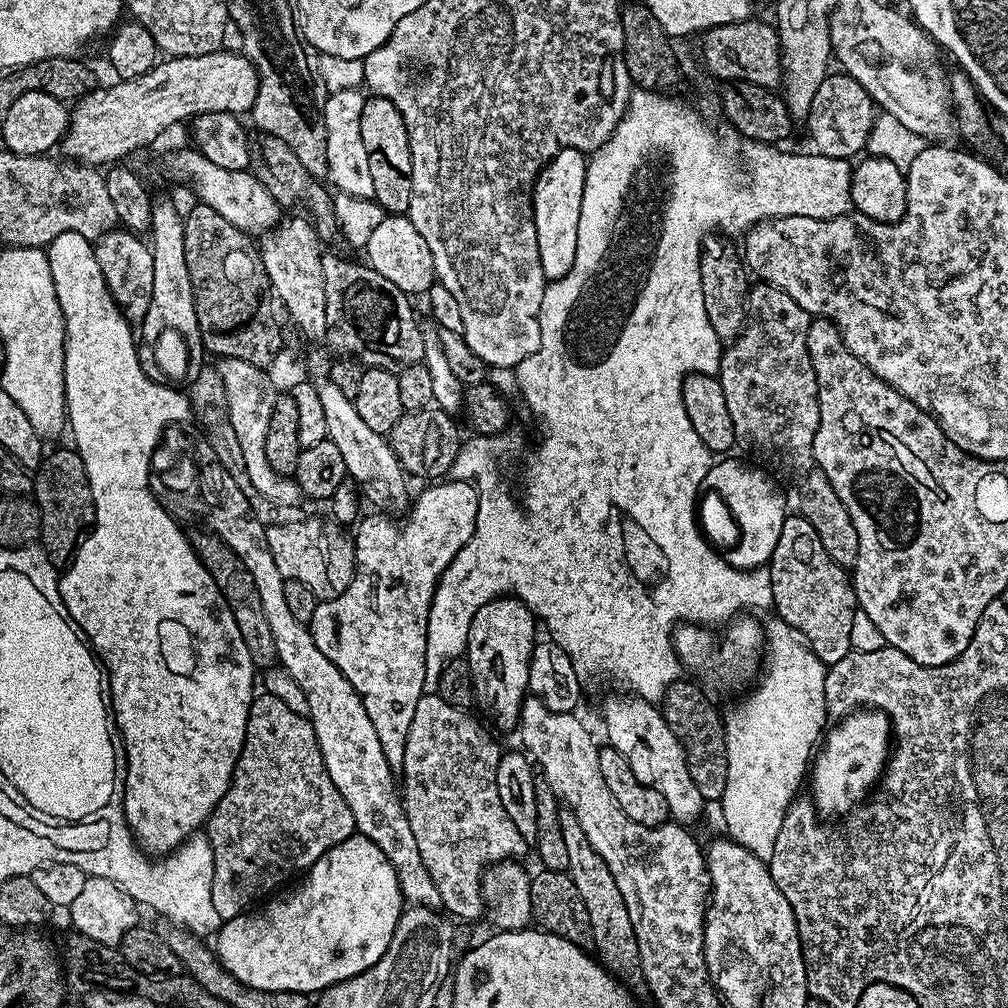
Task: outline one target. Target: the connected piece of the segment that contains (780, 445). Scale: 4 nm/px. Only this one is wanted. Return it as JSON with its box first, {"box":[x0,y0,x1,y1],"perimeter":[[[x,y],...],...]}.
{"box":[718,282,820,482],"perimeter":[[[763,282],[753,283],[749,287],[747,305],[748,317],[744,319],[742,335],[731,346],[725,347],[728,348],[725,352],[723,349],[718,360],[718,379],[722,394],[726,394],[726,407],[730,409],[730,418],[734,422],[737,445],[741,449],[744,447],[749,452],[747,455],[763,465],[769,473],[777,477],[785,476],[796,482],[813,471],[812,447],[820,421],[816,397],[818,382],[806,346],[806,334],[813,317],[802,310],[802,306],[798,306],[798,302],[790,298],[790,294]]]}

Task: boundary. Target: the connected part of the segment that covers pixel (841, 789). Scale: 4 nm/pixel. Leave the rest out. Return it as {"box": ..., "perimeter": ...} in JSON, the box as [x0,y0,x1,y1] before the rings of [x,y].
{"box":[810,710,890,818],"perimeter":[[[857,710],[837,724],[837,728],[827,729],[810,764],[810,799],[824,818],[840,818],[857,807],[883,776],[890,755],[890,721],[883,712]]]}

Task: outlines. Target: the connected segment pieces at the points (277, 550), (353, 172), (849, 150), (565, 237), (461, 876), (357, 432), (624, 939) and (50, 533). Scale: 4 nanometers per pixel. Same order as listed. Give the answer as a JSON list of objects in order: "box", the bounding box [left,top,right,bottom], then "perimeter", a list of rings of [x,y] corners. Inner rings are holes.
[{"box":[268,518,356,601],"perimeter":[[[308,518],[289,524],[274,524],[268,528],[270,554],[274,554],[274,563],[285,580],[310,586],[317,601],[333,600],[348,589],[356,572],[356,546],[353,537],[344,532],[347,531],[338,523],[323,524],[320,520]]]},{"box":[323,88,374,200],"perimeter":[[[351,88],[331,93],[323,101],[326,122],[327,179],[332,180],[333,189],[371,200],[374,197],[374,181],[370,175],[370,158],[366,158],[366,146],[362,142],[362,106],[365,99],[365,93],[360,88]]]},{"box":[806,74,878,158],"perimeter":[[[829,74],[818,86],[814,102],[808,111],[806,127],[816,143],[815,151],[821,156],[838,156],[841,158],[859,157],[867,149],[872,125],[876,123],[878,109],[872,99],[854,82],[854,78],[843,74]]]},{"box":[532,148,589,281],"perimeter":[[[563,148],[536,178],[532,189],[532,217],[538,234],[538,254],[542,258],[545,281],[560,280],[574,266],[574,254],[578,250],[578,214],[582,214],[582,190],[586,186],[586,170],[589,157],[573,148]]]},{"box":[398,694,530,922],"perimeter":[[[435,694],[421,696],[406,738],[404,757],[398,765],[402,773],[404,813],[410,818],[410,830],[414,830],[414,839],[418,841],[418,854],[422,854],[423,864],[430,870],[434,886],[438,886],[443,911],[460,922],[473,922],[485,911],[484,891],[480,889],[485,868],[500,860],[524,858],[520,856],[530,852],[529,841],[518,834],[518,826],[510,822],[510,814],[506,814],[506,806],[502,806],[502,798],[498,798],[496,771],[502,748],[472,714],[450,706],[450,702],[442,702]]]},{"box":[316,382,409,514],"perimeter":[[[322,382],[316,384],[318,399],[322,401],[322,411],[326,413],[326,430],[328,439],[338,446],[342,459],[346,462],[348,476],[359,484],[363,499],[373,504],[373,509],[384,514],[403,513],[409,503],[408,484],[404,467],[392,453],[385,433],[370,430],[366,422],[362,422],[356,409],[355,399],[349,393],[343,392],[337,384]]]},{"box":[561,807,649,998],"perimeter":[[[561,807],[562,838],[570,857],[568,877],[578,886],[578,894],[586,905],[586,914],[590,914],[590,930],[592,944],[605,970],[620,981],[633,996],[637,998],[649,995],[648,983],[642,974],[642,958],[638,954],[638,938],[634,934],[634,922],[630,922],[630,910],[626,910],[626,902],[622,902],[622,890],[618,890],[618,882],[614,882],[614,874],[610,874],[610,866],[602,862],[602,854],[590,846],[590,838],[586,838],[582,825],[569,808]]]},{"box":[34,447,96,570],"perimeter":[[[75,447],[56,448],[47,453],[34,472],[34,499],[40,507],[40,538],[44,552],[57,570],[72,563],[81,540],[96,523],[94,494],[90,490],[90,478],[86,466]]]}]

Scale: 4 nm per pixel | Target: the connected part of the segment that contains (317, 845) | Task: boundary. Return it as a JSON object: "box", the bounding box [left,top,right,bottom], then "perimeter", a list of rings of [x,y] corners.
{"box":[206,694,356,921],"perimeter":[[[260,694],[253,699],[248,711],[244,748],[236,759],[226,794],[222,794],[218,806],[214,806],[210,814],[206,831],[214,850],[214,910],[218,910],[221,921],[251,909],[252,900],[259,901],[275,893],[283,880],[311,868],[322,854],[353,836],[356,832],[354,814],[350,814],[350,806],[346,806],[342,794],[338,794],[334,782],[330,782],[330,774],[326,774],[318,738],[304,712],[290,710],[286,702],[271,694]]]}

